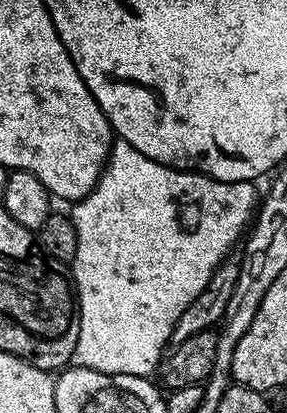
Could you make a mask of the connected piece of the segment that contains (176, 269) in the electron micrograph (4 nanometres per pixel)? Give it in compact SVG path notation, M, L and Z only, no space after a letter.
M115 141L100 180L88 197L72 206L76 228L72 281L80 324L73 365L105 374L150 378L164 357L176 320L204 292L216 268L226 261L233 251L230 249L237 242L239 245L244 231L251 225L256 214L254 188L254 182L221 182L206 174L175 170L148 160L132 144Z

